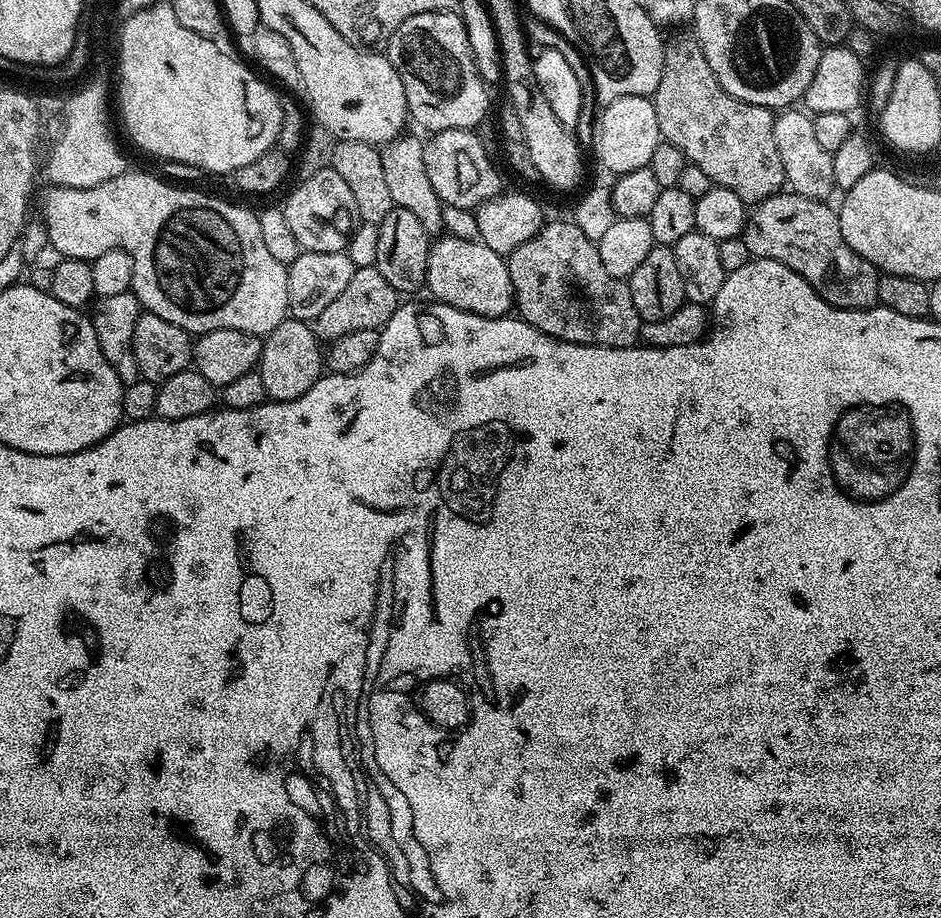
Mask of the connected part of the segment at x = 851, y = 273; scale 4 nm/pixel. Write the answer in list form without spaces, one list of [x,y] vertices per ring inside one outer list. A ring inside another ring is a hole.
[[[791,190],[767,196],[751,209],[743,237],[753,258],[773,260],[790,266],[823,298],[836,308],[874,308],[878,304],[881,273],[866,258],[850,250],[842,238],[842,226],[831,203],[806,198]]]

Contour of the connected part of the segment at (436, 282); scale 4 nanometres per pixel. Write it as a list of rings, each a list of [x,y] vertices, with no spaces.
[[[444,234],[433,239],[431,245],[424,282],[433,301],[483,316],[507,316],[513,311],[516,295],[505,257],[481,244],[479,239],[463,240]]]

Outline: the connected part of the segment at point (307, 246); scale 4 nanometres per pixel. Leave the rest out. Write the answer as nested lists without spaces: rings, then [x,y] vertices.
[[[332,167],[318,170],[318,174],[305,176],[299,182],[301,184],[282,201],[282,207],[286,223],[294,238],[298,238],[301,249],[305,252],[345,251],[354,227],[354,194],[350,194],[350,186],[346,186]]]

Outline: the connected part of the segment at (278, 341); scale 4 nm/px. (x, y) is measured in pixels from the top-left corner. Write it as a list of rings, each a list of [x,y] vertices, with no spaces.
[[[285,318],[281,324],[263,337],[260,345],[260,363],[258,371],[262,386],[266,386],[266,397],[273,400],[293,400],[302,398],[314,382],[318,382],[326,368],[322,355],[321,341],[317,340],[311,323]]]

